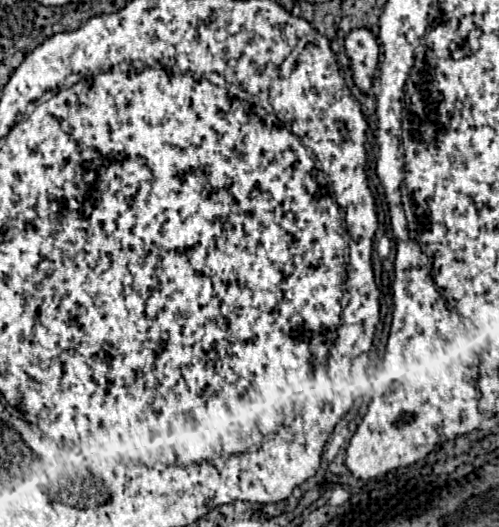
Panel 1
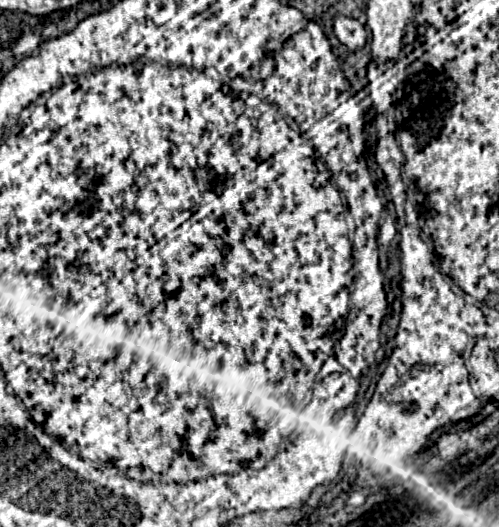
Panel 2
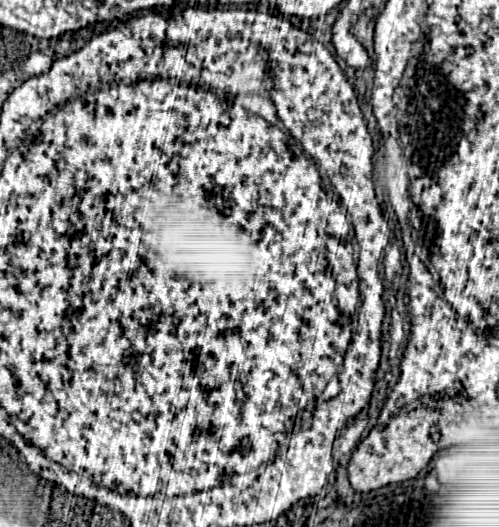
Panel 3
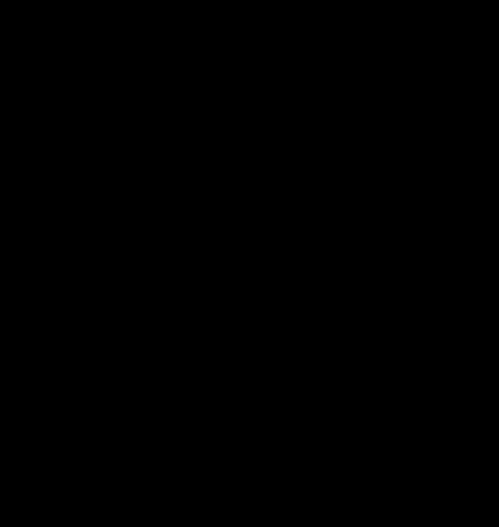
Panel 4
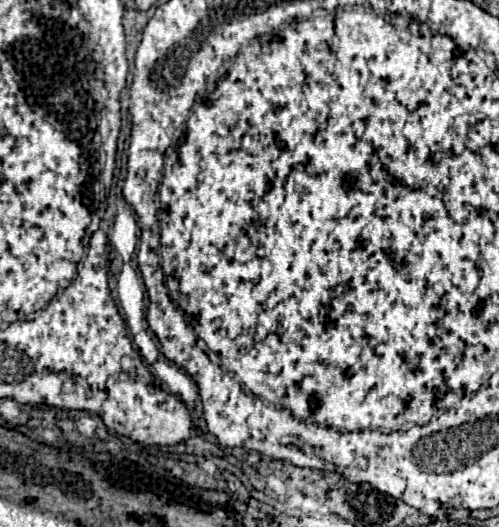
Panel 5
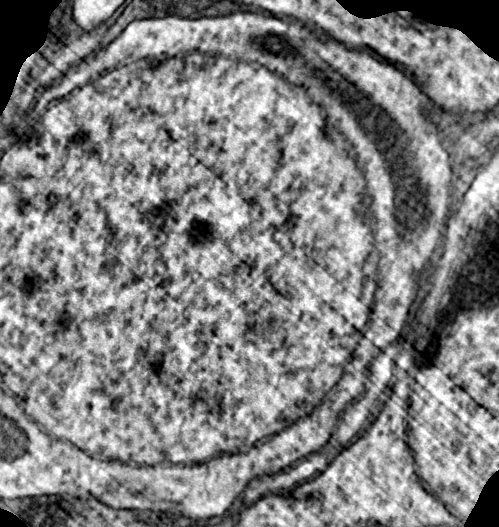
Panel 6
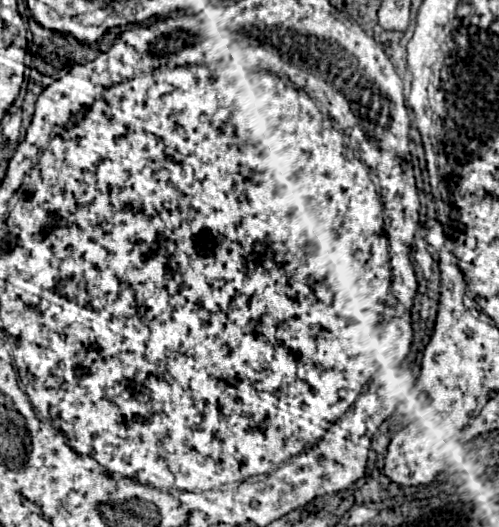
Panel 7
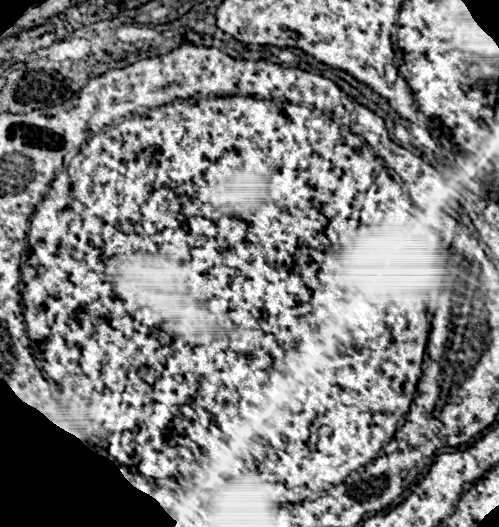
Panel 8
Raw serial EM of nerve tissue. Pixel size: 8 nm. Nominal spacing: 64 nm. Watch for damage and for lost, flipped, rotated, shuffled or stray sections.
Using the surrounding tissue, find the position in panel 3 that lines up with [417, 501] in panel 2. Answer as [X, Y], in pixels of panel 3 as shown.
[398, 521]

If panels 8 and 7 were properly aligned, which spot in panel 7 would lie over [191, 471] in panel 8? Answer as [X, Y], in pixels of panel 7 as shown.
[42, 188]

